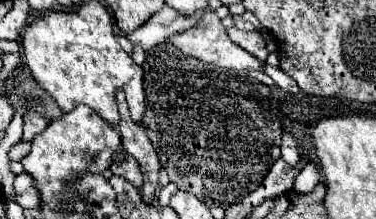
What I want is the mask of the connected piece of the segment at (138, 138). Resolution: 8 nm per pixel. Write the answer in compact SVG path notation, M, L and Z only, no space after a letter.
M124 91L116 93L116 101L118 101L118 109L120 109L118 131L122 137L122 145L124 145L126 153L130 153L142 167L142 175L144 175L142 199L144 199L144 203L152 203L154 191L158 185L158 171L160 171L158 155L156 155L150 139L146 137L144 127L130 117L130 111L128 111L128 105L124 99Z

